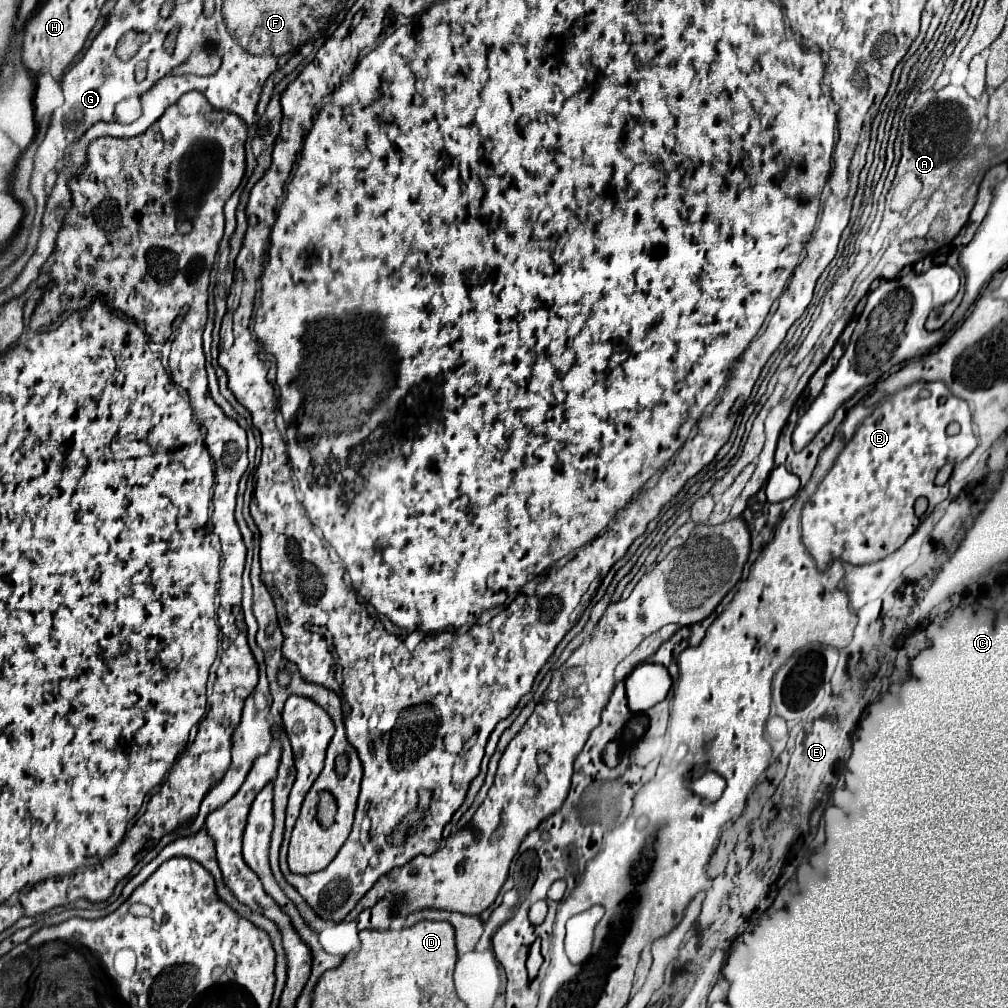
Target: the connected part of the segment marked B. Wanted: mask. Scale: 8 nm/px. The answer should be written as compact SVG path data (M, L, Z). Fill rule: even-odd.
M942 381L914 383L896 395L890 395L872 411L870 417L864 419L844 451L838 455L828 475L818 485L816 493L802 509L802 541L814 557L818 569L824 571L834 559L852 565L866 565L894 553L922 521L914 515L914 501L924 495L930 503L930 509L944 501L948 497L948 489L936 487L936 473L948 461L964 461L974 449L976 435L972 433L970 409L966 401L954 397ZM952 421L958 421L962 431L954 437L948 437L946 425Z

